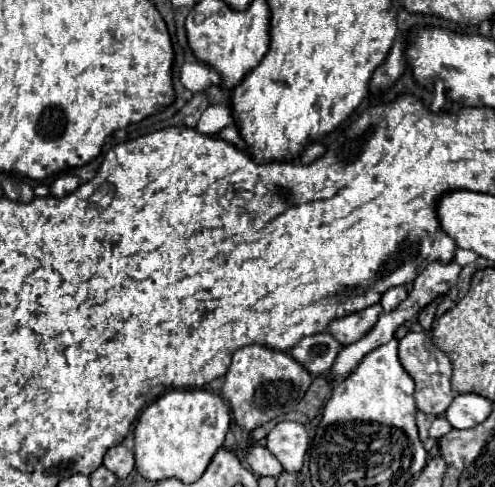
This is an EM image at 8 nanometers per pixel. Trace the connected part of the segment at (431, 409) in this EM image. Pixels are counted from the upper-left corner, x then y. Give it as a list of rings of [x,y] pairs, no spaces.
[[[411,331],[399,341],[399,361],[401,361],[403,369],[415,381],[417,409],[427,415],[443,415],[455,397],[455,393],[451,391],[451,361],[449,361],[449,357],[445,353],[441,353],[441,349],[437,349],[431,343],[431,337],[427,333]]]

